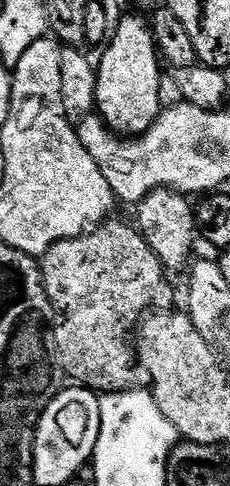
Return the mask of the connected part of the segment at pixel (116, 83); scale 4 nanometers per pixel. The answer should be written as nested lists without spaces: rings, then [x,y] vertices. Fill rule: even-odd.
[[[123,16],[102,51],[102,62],[99,60],[96,65],[97,116],[113,133],[127,139],[141,137],[159,115],[160,79],[164,75],[163,70],[158,70],[160,58],[149,24],[143,18],[141,21],[138,17]]]

